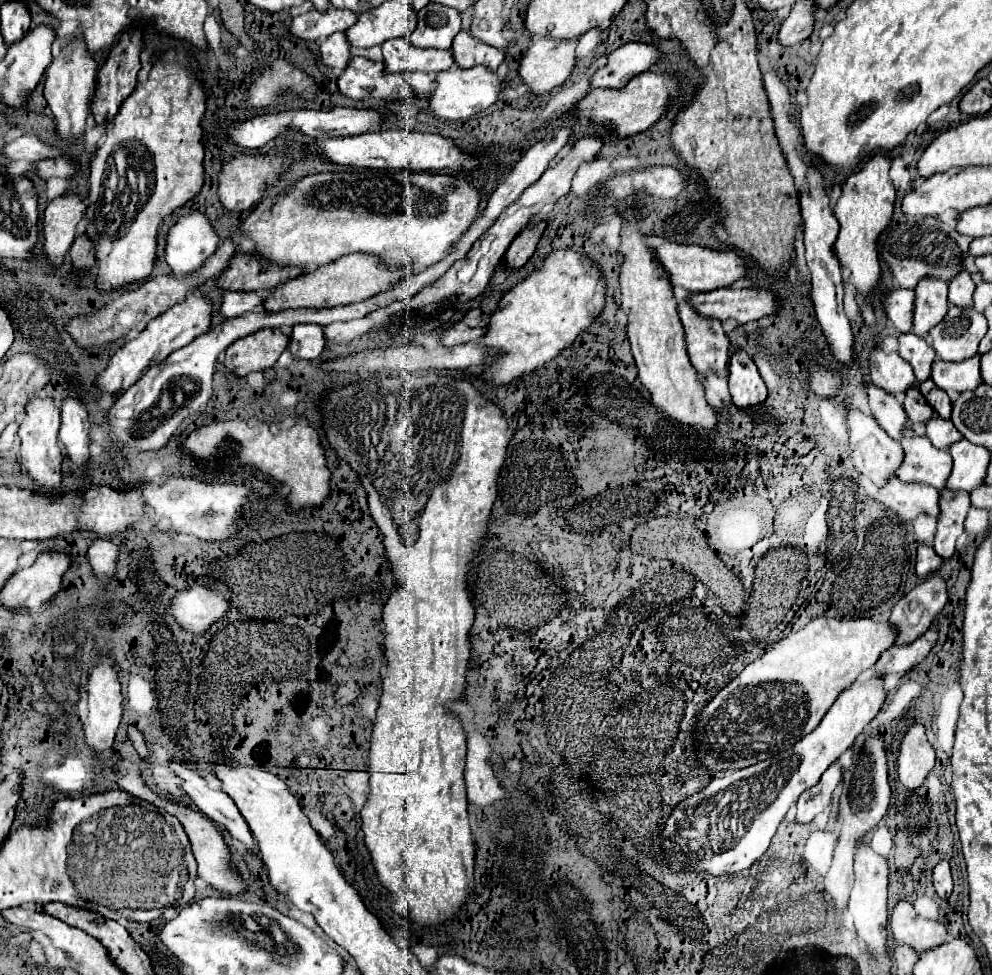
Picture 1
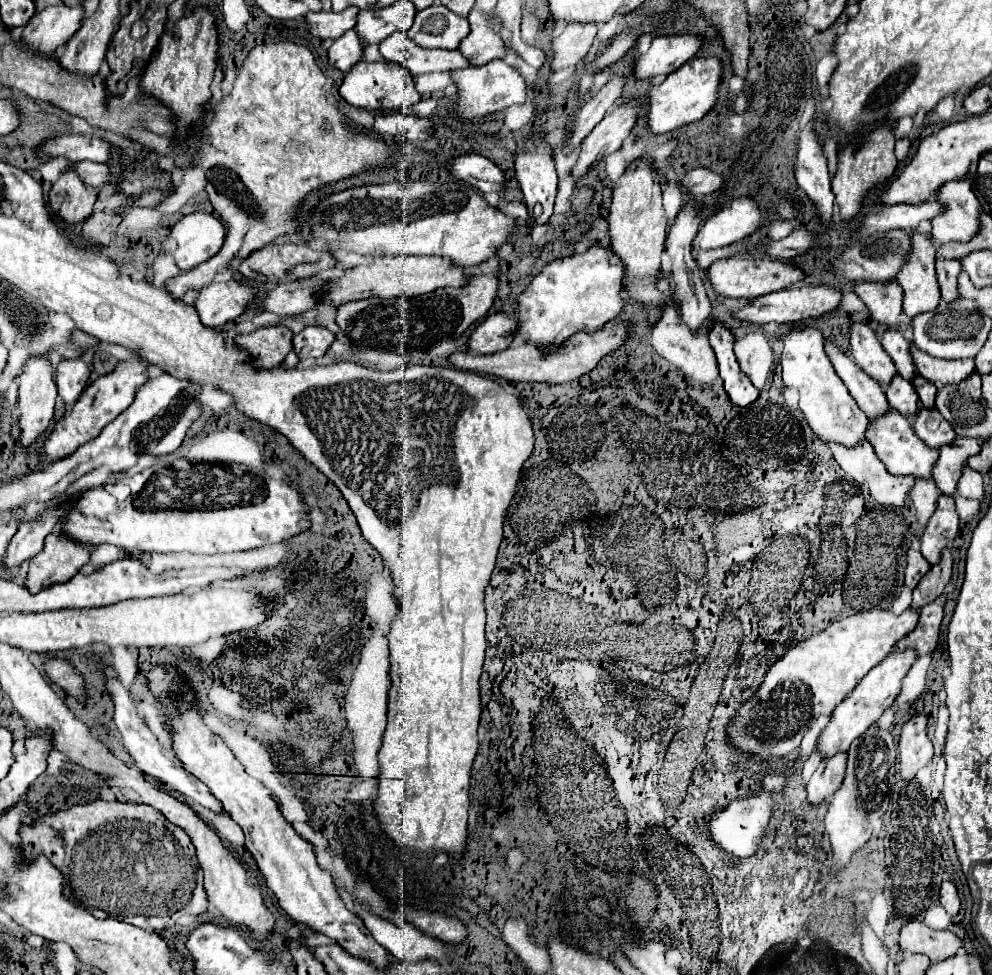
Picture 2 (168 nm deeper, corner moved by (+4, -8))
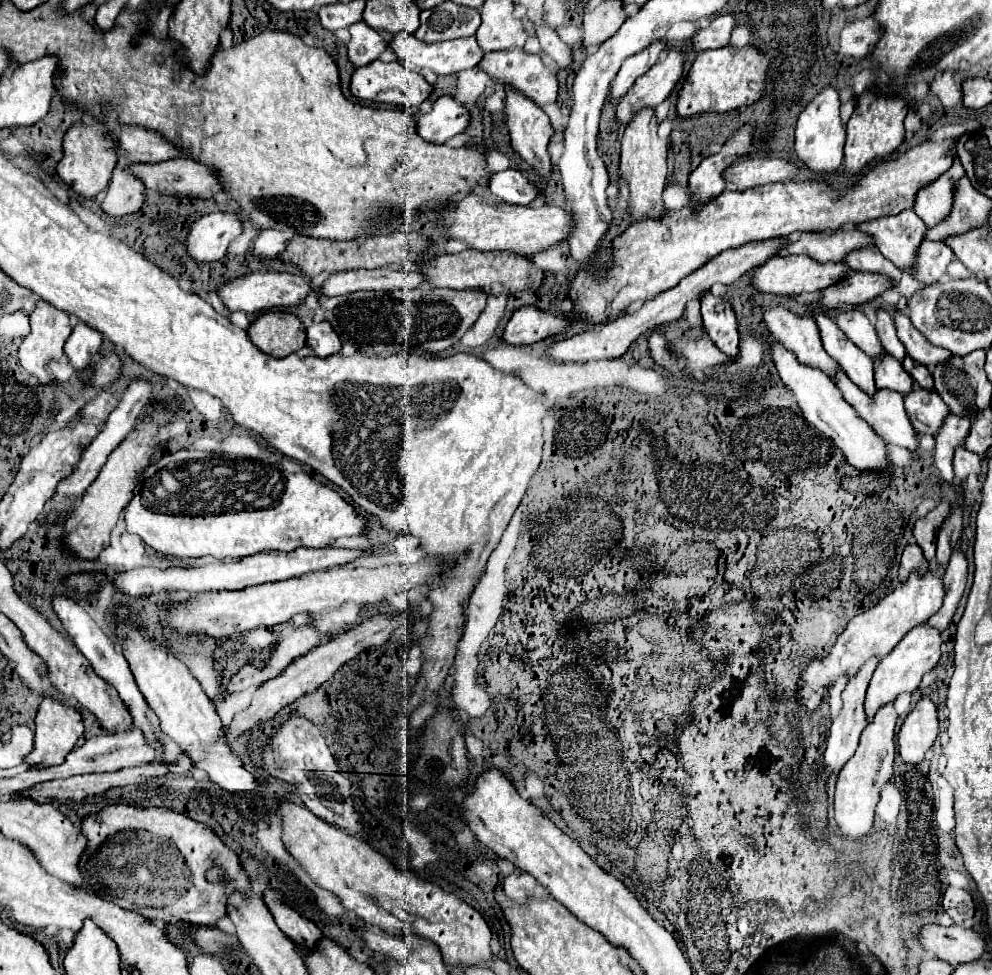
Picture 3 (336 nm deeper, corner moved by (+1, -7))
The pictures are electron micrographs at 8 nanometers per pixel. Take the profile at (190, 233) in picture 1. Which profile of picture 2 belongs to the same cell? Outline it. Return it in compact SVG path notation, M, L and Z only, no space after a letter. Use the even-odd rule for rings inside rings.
M197 212L183 216L171 228L169 238L177 240L177 250L173 252L175 264L181 270L191 270L219 252L225 240L225 228L211 214Z

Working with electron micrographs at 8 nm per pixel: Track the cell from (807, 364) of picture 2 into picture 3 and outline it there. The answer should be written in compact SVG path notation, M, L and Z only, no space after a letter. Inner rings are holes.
M774 305L764 309L764 321L772 337L790 349L800 363L818 367L830 377L836 373L838 363L824 351L820 331L812 317L802 317L784 305Z

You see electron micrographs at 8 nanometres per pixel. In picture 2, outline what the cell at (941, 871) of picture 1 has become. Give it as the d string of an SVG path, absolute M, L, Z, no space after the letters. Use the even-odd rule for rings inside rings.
M943 882L941 884L941 906L947 910L947 914L951 914L951 916L955 916L957 912L959 912L959 906L961 906L961 902L959 902L959 898L957 898L957 888L955 888L955 884L953 882Z

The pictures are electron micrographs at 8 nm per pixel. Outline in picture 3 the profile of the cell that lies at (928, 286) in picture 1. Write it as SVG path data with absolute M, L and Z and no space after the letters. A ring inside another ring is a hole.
M912 209L900 211L892 217L880 217L868 223L860 223L856 225L856 229L870 235L880 253L902 271L912 269L918 245L922 243L926 233L924 223L916 219L916 213L912 213Z

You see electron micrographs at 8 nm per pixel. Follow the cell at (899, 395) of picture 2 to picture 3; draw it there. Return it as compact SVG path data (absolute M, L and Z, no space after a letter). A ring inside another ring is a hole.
M884 353L874 359L874 381L878 389L892 389L898 393L908 393L912 389L912 377L904 371L898 359Z

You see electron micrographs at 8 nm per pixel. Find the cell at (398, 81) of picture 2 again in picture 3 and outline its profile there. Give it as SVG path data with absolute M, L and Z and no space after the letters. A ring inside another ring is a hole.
M374 61L366 67L358 67L352 75L350 91L354 97L364 99L364 101L374 101L374 103L386 103L386 105L398 105L398 107L418 107L424 99L430 97L432 85L414 71L408 71L400 63L384 63L384 61Z

